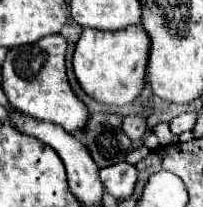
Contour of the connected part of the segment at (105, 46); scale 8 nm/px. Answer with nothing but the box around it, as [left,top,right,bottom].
[73,26,151,104]

